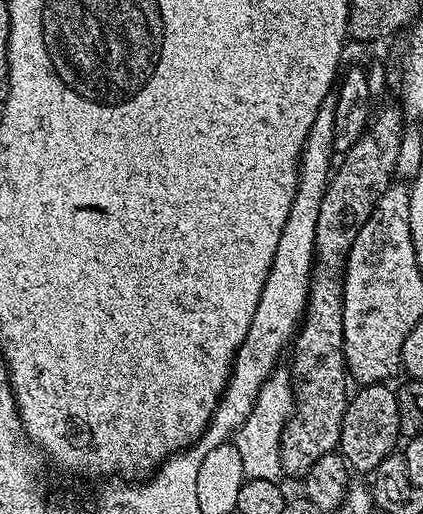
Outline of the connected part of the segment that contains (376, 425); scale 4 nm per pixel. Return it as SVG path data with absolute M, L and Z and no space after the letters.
M365 384L352 395L343 416L343 432L339 443L339 453L354 471L377 469L388 454L394 453L402 441L401 408L397 404L397 394L388 390L385 384Z

